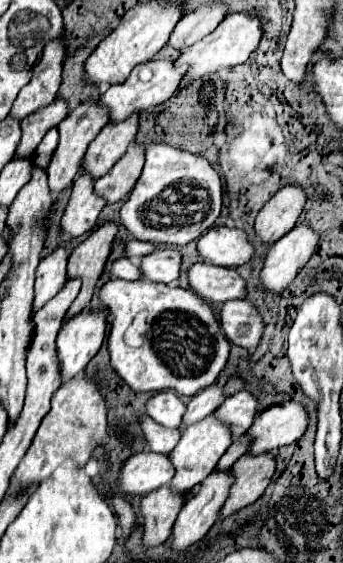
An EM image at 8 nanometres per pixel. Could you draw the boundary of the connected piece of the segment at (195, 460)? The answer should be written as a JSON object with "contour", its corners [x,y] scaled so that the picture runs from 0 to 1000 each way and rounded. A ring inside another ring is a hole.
{"contour":[[[621,734],[574,751],[563,751],[557,758],[545,758],[534,766],[528,783],[516,787],[516,794],[493,808],[493,815],[510,826],[510,847],[499,854],[499,869],[510,869],[522,876],[557,872],[574,858],[586,858],[586,851],[598,851],[598,844],[609,844],[609,837],[627,833],[633,819],[668,798],[673,787],[679,787],[679,773],[673,773],[668,758],[656,758],[656,751],[638,741],[627,741]]]}

